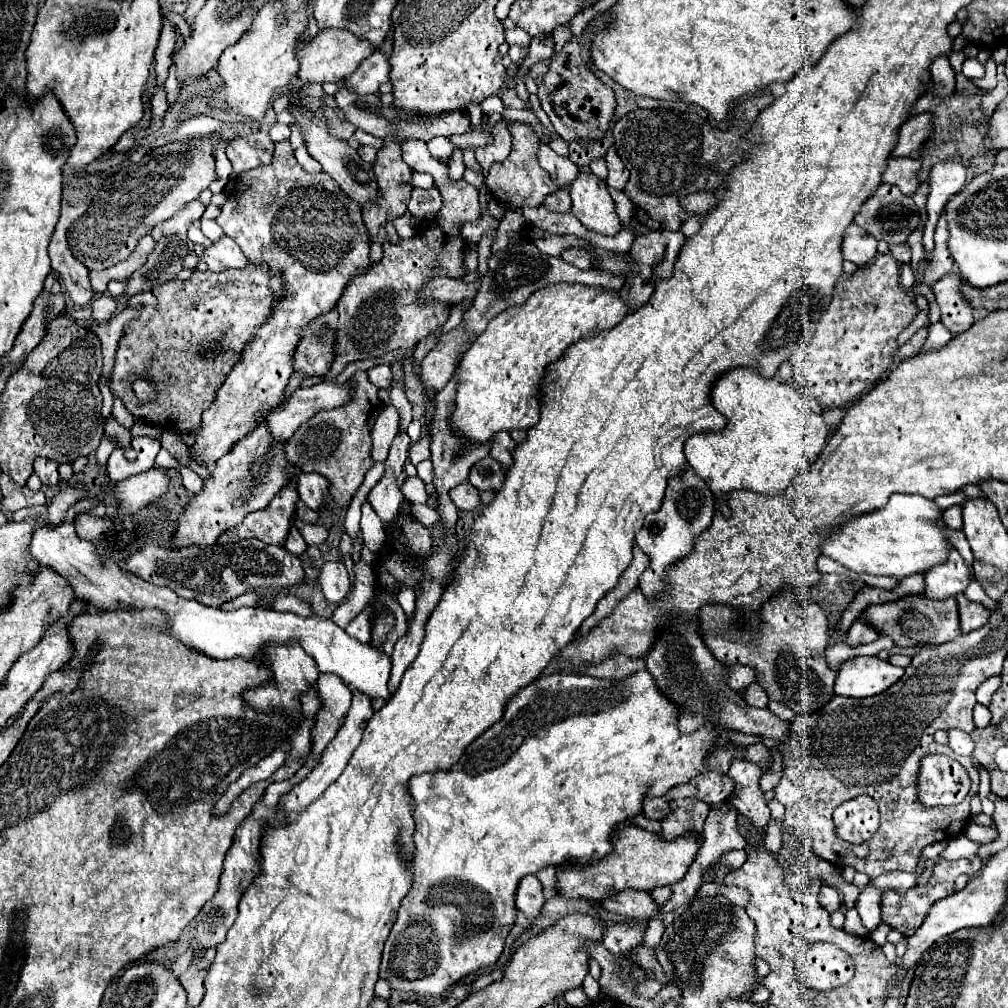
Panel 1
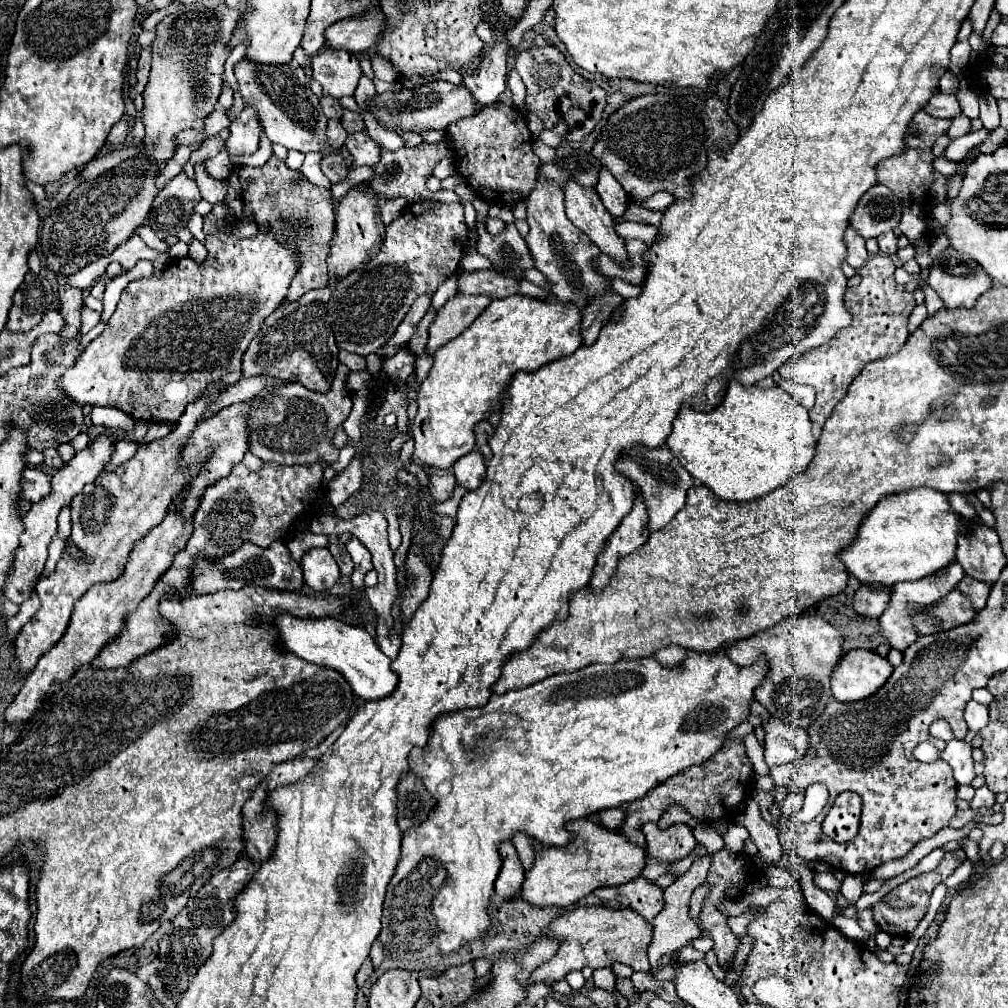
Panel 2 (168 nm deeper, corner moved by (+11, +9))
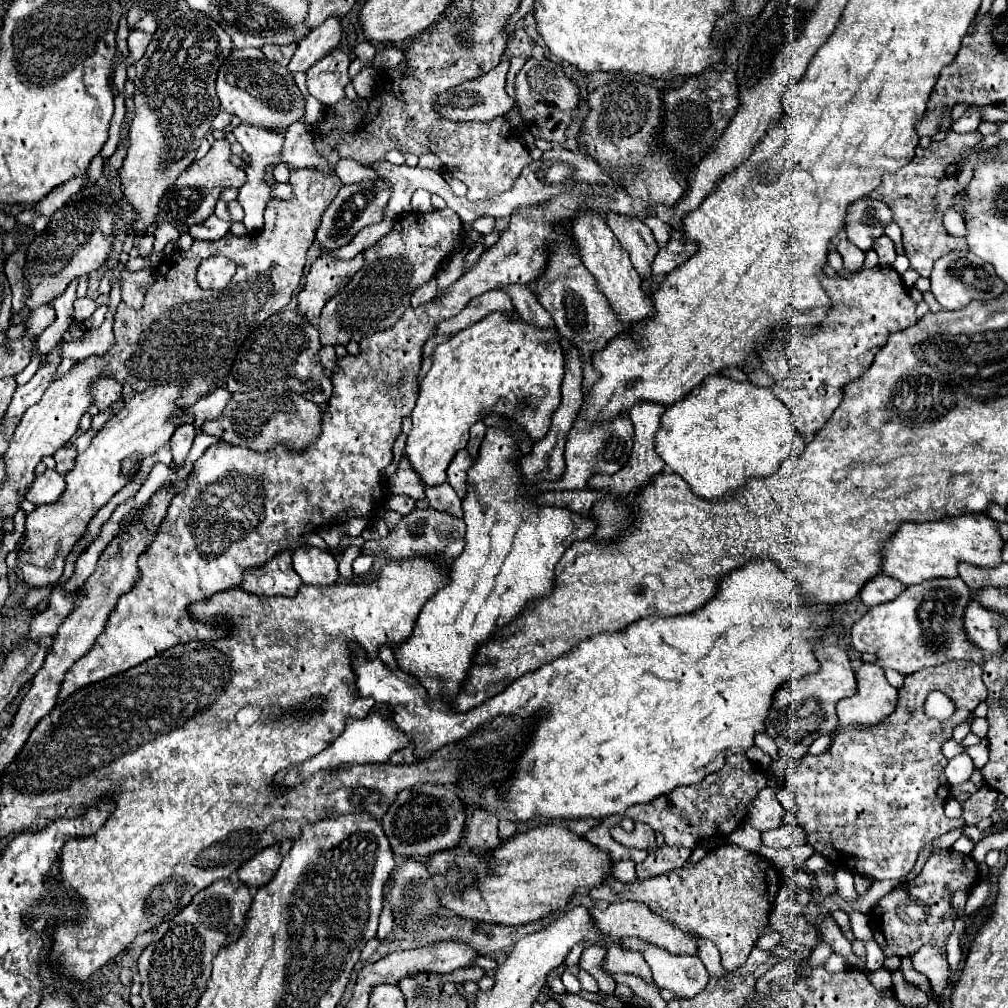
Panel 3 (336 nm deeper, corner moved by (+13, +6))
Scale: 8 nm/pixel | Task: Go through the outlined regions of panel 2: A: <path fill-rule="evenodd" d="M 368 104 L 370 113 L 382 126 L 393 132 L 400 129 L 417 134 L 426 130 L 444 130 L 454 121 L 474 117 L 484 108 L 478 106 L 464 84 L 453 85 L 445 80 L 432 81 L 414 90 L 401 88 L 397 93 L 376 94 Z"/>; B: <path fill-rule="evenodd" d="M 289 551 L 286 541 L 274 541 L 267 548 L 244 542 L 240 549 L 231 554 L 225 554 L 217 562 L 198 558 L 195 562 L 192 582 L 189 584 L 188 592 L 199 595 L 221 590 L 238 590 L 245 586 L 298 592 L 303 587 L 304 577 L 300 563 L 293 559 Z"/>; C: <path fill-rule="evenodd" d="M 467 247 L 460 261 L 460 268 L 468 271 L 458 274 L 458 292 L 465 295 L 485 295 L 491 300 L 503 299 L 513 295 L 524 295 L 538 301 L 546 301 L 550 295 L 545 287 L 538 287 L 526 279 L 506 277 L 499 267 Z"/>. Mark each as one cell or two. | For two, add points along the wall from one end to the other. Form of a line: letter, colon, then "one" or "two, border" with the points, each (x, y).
A: one
B: one
C: two, border (468, 272), (476, 269), (494, 269), (499, 272)

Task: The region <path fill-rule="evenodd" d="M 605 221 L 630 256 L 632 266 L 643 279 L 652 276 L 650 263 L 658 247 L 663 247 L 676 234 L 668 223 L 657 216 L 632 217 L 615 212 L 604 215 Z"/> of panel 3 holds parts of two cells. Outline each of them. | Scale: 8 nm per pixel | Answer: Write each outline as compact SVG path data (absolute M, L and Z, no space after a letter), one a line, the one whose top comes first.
M615 212L604 215L605 221L619 243L630 256L632 266L643 279L652 276L650 263L655 259L658 245L642 217L632 217Z
M649 216L643 218L646 221L647 227L651 230L651 233L655 237L655 241L657 242L658 247L663 247L671 237L674 237L676 234L672 228L669 228L668 223L663 222L661 218L657 218L657 216Z

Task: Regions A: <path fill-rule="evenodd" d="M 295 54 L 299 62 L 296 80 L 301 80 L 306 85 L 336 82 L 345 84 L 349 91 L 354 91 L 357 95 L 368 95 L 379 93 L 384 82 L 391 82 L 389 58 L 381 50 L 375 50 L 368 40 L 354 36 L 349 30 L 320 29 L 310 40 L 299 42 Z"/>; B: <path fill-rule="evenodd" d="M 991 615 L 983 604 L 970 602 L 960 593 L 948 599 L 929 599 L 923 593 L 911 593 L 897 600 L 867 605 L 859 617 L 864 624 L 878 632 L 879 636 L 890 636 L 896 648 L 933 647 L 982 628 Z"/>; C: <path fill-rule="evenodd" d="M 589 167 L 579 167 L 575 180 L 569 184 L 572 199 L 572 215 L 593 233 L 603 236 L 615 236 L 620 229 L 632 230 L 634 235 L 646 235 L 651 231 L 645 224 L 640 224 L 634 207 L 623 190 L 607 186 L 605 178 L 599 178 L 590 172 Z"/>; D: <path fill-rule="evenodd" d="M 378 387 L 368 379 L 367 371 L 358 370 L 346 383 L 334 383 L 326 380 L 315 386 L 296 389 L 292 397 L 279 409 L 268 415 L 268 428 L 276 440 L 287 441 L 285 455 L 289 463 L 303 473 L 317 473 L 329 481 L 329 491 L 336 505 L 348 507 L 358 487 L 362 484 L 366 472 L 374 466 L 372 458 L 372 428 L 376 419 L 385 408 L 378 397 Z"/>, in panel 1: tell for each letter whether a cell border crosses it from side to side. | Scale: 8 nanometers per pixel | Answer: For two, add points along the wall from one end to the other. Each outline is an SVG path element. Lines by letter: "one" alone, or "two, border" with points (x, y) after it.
A: two, border (375, 50), (357, 66), (342, 83)
B: two, border (955, 597), (958, 615), (961, 633)
C: two, border (609, 187), (608, 191), (615, 205), (616, 215), (622, 228)
D: two, border (349, 382), (353, 395), (346, 403), (332, 409), (320, 409), (304, 421), (287, 441)

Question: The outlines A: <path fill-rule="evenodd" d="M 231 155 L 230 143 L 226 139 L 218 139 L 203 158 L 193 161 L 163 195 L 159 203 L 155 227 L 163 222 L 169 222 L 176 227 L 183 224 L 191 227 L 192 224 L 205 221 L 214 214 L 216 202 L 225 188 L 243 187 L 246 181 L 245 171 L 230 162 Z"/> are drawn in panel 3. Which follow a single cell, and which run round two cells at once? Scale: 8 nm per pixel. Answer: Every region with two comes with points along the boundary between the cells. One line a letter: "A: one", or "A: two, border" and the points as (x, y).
A: one

